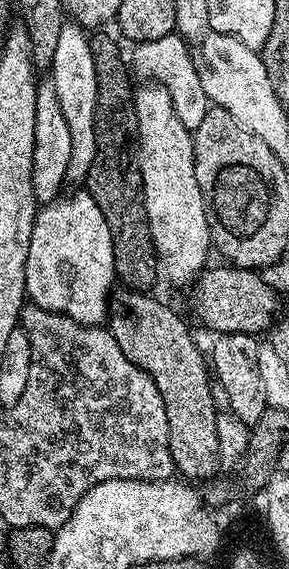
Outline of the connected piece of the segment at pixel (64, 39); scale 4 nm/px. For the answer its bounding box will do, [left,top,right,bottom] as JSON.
[50,22,98,181]

